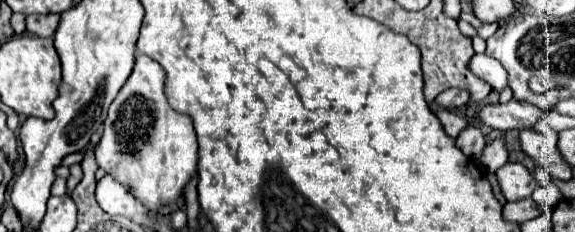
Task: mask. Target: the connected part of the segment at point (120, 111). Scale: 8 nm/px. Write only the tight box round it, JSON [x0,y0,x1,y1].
[95,55,199,211]

